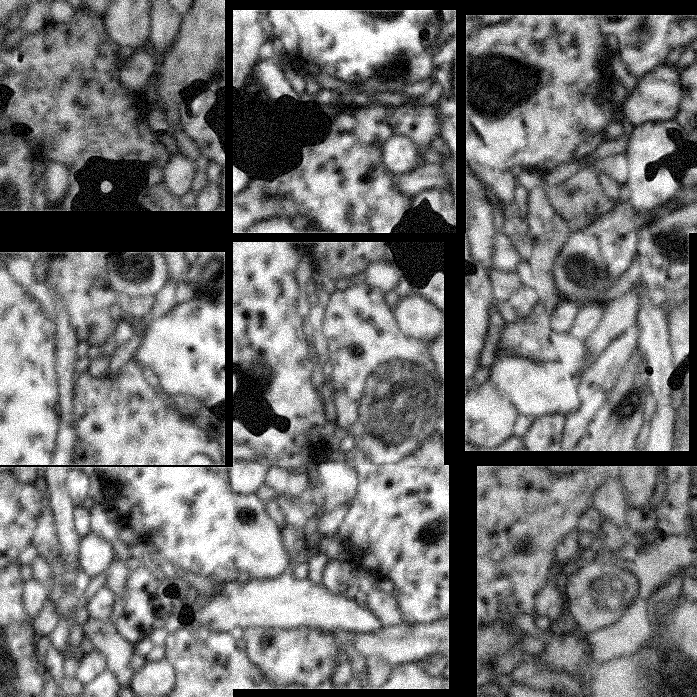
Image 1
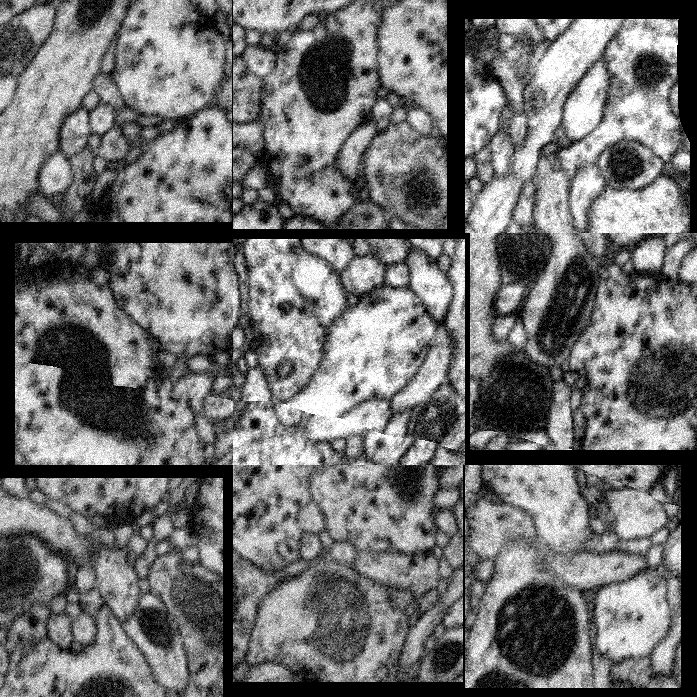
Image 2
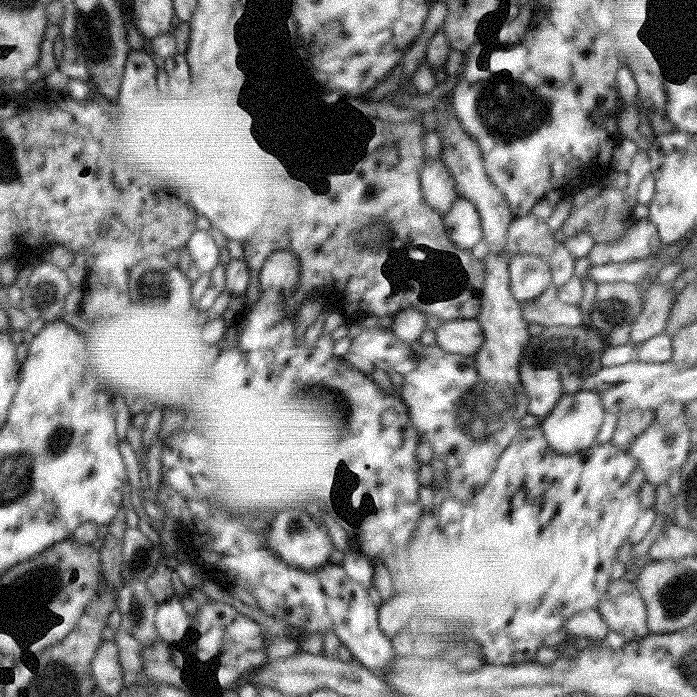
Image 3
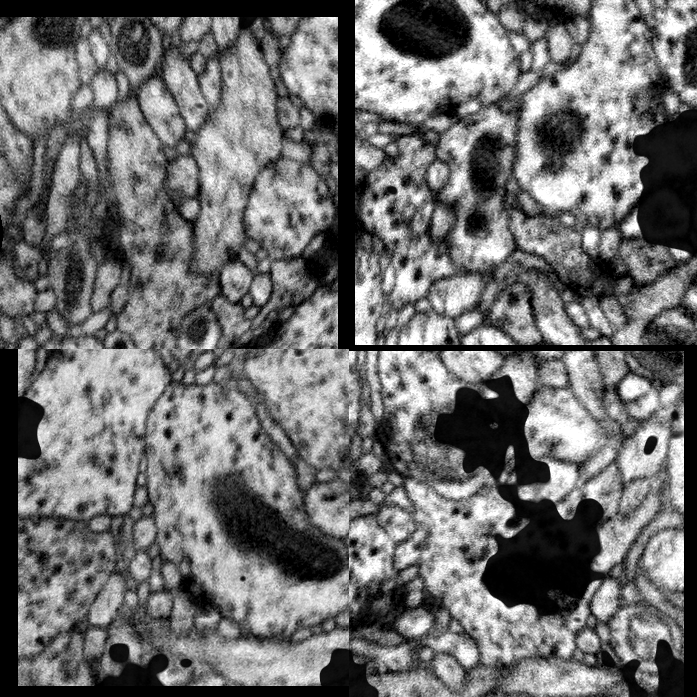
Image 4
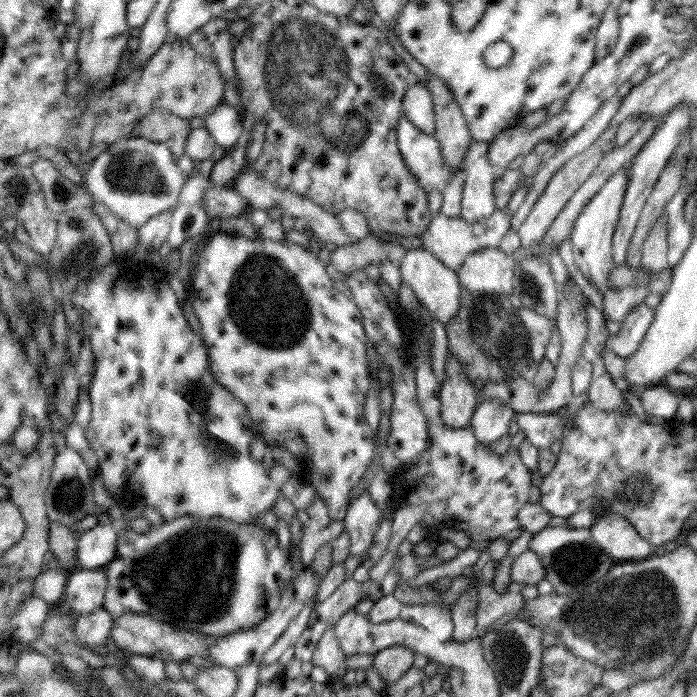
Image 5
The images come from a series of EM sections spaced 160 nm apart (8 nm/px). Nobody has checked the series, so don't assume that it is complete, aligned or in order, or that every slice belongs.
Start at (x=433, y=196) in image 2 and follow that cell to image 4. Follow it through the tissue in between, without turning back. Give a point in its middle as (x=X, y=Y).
(x=589, y=277)

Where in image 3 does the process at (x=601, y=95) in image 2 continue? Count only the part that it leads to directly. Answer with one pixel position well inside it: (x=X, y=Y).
(x=681, y=164)

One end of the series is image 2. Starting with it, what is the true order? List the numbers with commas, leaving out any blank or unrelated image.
2, 4, 1, 3, 5

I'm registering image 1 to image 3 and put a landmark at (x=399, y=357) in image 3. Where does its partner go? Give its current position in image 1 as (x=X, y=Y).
(x=365, y=329)

